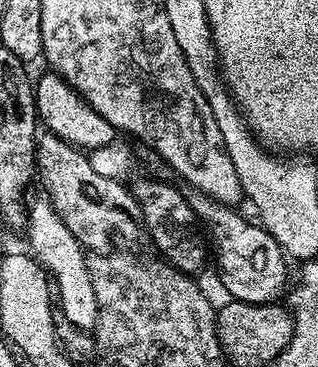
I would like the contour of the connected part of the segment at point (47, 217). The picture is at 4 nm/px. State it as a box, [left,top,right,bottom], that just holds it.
[24,200,98,332]

